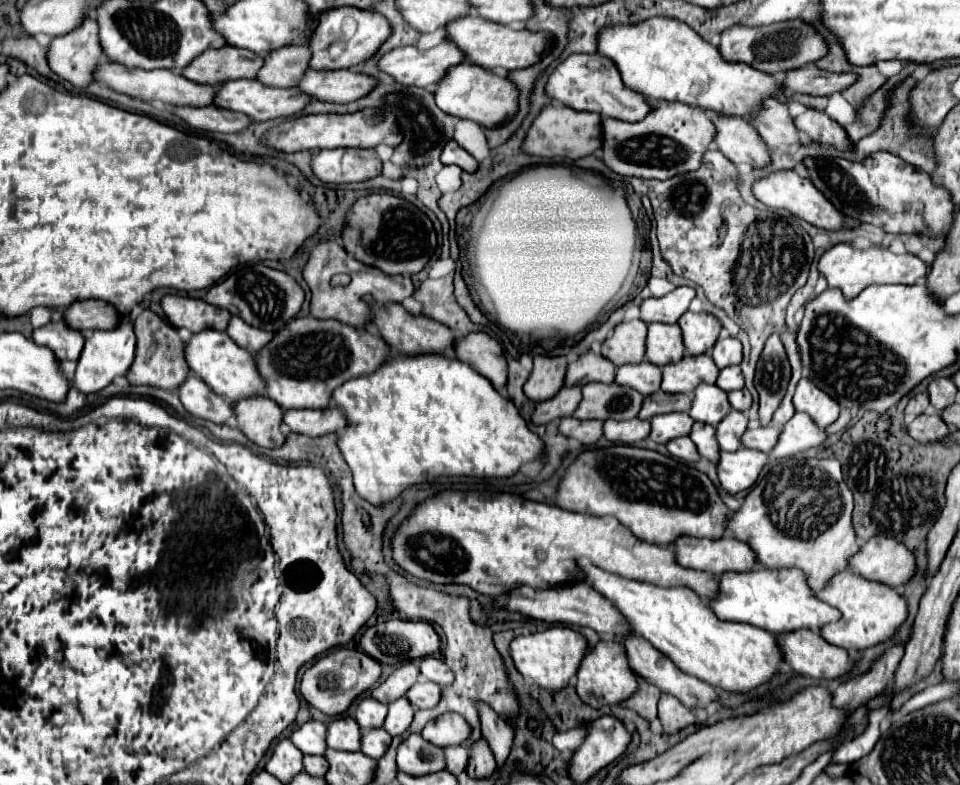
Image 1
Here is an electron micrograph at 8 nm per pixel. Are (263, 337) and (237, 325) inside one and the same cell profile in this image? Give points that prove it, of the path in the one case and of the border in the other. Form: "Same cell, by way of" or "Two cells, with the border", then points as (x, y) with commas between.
Same cell, by way of (250, 333)

